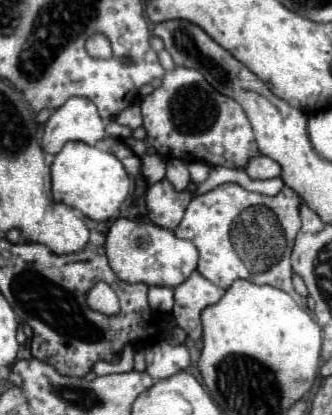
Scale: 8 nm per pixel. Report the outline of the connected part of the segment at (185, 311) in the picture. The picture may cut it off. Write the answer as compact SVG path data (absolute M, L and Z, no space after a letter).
M194 272L186 282L174 288L174 310L176 324L194 340L202 340L200 314L204 308L216 304L224 296L224 290L208 282L204 276Z

